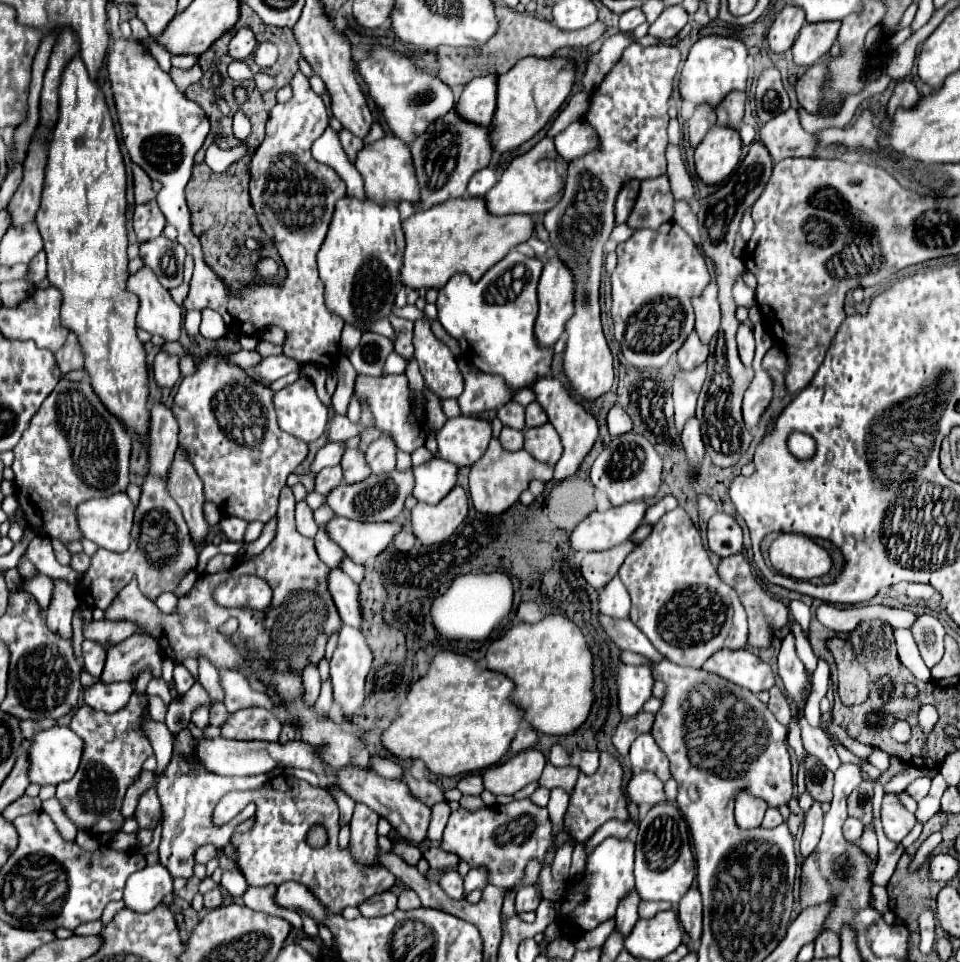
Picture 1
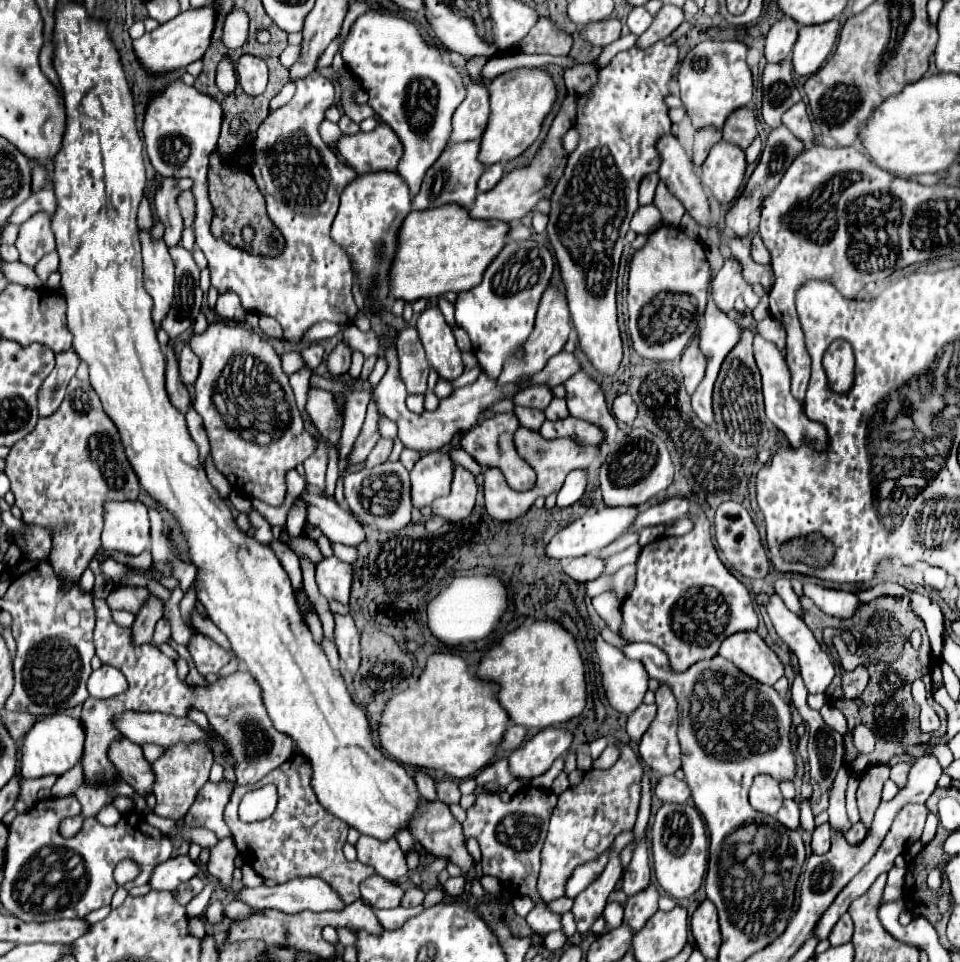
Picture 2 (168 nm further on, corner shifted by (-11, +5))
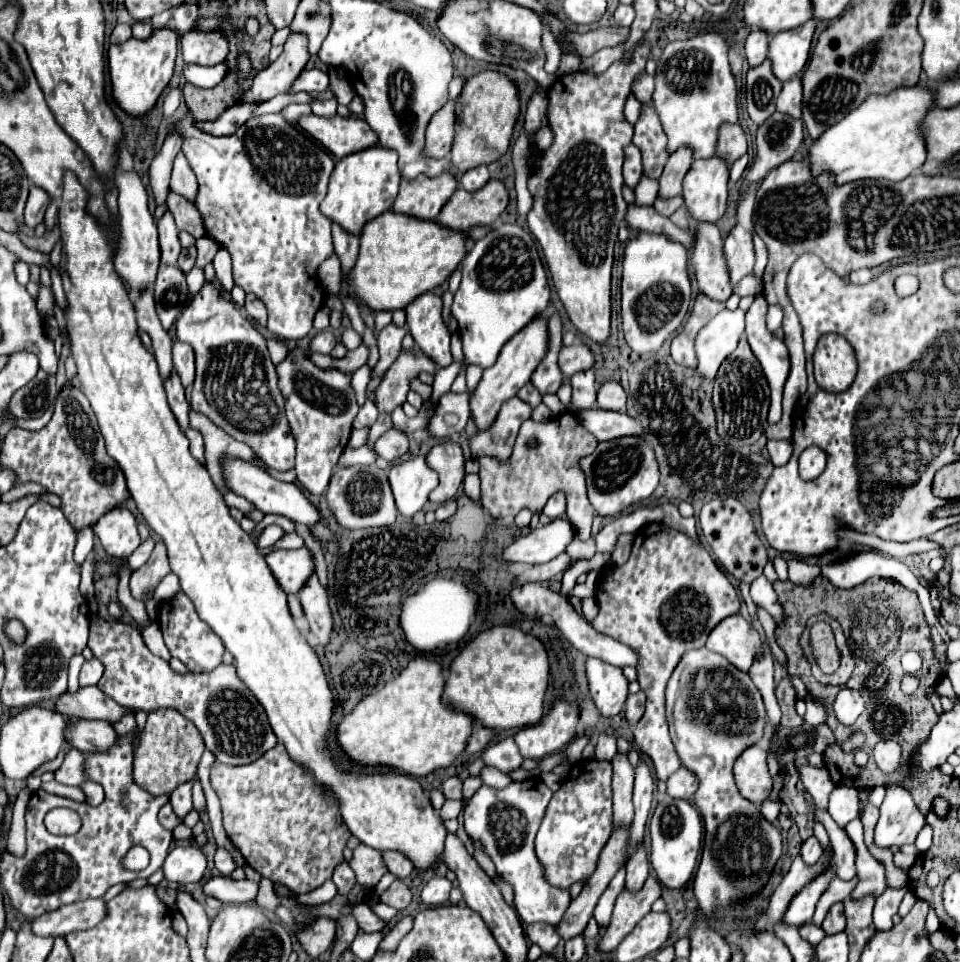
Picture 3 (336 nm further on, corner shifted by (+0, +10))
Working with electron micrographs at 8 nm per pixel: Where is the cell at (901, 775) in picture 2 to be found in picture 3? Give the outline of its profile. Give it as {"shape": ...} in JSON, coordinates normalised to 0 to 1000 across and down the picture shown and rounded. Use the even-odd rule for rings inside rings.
{"shape":[[[924,817],[918,850],[911,861],[911,877],[922,881],[951,877],[964,857],[964,848],[955,842],[949,825],[939,817]]]}

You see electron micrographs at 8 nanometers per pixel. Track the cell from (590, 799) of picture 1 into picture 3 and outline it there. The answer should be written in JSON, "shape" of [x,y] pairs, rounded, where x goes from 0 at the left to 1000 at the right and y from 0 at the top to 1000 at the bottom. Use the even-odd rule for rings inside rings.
{"shape":[[[605,790],[595,798],[599,800],[576,825],[557,871],[557,886],[568,900],[570,915],[584,923],[618,909],[624,886],[636,869],[636,792]]]}

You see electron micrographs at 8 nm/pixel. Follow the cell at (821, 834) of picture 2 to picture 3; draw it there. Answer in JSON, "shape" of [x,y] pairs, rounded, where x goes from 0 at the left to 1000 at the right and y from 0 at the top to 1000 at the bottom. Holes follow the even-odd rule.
{"shape":[[[845,869],[841,875],[836,875],[836,877],[834,877],[832,888],[834,888],[834,894],[836,894],[841,900],[847,900],[847,898],[855,892],[857,884],[855,884],[855,879],[853,879],[851,871],[849,871],[849,869]]]}

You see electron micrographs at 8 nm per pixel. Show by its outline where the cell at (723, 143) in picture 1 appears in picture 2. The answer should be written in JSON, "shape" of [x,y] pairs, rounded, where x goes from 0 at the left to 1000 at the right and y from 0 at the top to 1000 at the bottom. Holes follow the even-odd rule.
{"shape":[[[748,147],[731,172],[731,190],[750,211],[760,211],[775,186],[777,161],[765,149]]]}

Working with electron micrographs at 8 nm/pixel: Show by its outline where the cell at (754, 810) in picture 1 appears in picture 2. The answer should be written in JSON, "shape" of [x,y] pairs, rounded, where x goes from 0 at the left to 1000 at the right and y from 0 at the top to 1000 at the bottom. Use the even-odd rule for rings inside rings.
{"shape":[[[790,806],[781,818],[781,837],[796,845],[796,847],[808,847],[808,843],[813,841],[817,828],[810,820],[810,814],[800,808],[800,806]]]}

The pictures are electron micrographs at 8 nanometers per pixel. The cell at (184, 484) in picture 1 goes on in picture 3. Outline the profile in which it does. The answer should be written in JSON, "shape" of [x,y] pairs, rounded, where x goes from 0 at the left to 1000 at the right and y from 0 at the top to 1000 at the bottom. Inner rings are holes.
{"shape":[[[182,383],[178,385],[178,393],[174,393],[172,397],[172,410],[174,410],[174,418],[178,428],[182,430],[189,447],[193,447],[197,443],[195,430],[197,430],[197,418],[193,416],[193,403],[186,395],[186,389],[182,387]]]}

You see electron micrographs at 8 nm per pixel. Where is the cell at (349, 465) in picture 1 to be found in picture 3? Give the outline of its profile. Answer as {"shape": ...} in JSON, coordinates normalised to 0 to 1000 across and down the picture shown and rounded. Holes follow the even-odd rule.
{"shape":[[[407,445],[405,449],[401,449],[401,451],[391,459],[391,470],[393,470],[397,476],[401,476],[403,480],[420,474],[424,468],[426,468],[426,455],[424,455],[424,451],[414,449],[414,447],[409,447],[409,445]]]}

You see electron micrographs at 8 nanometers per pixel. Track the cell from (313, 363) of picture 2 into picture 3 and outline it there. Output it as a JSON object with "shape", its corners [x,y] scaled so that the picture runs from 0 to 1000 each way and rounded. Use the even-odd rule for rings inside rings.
{"shape":[[[336,343],[336,345],[332,345],[332,347],[328,349],[328,353],[324,356],[322,364],[324,364],[324,366],[343,368],[343,366],[349,362],[349,358],[351,358],[351,351],[349,351],[347,343]]]}

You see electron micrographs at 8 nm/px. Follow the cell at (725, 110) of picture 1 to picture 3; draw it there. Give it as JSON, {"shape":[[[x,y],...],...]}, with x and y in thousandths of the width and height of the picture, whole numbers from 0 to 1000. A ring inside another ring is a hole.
{"shape":[[[753,129],[749,135],[747,162],[753,164],[759,173],[778,160],[778,146],[770,129]]]}

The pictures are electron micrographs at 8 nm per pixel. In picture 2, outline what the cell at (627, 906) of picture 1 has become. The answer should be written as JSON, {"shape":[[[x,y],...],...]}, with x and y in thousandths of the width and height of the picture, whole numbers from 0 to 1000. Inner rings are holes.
{"shape":[[[673,872],[667,874],[667,878],[660,885],[658,897],[650,910],[650,922],[648,926],[654,932],[660,932],[665,926],[671,926],[677,920],[677,897],[675,897],[675,880]]]}

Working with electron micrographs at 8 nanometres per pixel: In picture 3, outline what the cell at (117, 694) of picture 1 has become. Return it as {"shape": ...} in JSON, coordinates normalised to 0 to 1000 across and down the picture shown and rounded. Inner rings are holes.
{"shape":[[[95,684],[91,686],[86,692],[84,692],[84,701],[82,701],[82,711],[84,713],[95,713],[95,711],[101,711],[107,703],[107,692],[101,684]]]}

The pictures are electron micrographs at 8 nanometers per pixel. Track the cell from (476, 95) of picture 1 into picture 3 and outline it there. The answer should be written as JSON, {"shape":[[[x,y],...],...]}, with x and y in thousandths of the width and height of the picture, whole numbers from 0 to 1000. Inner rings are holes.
{"shape":[[[466,106],[455,119],[451,119],[449,129],[445,131],[443,139],[443,154],[441,162],[443,164],[464,164],[470,158],[472,141],[474,141],[474,106]]]}

